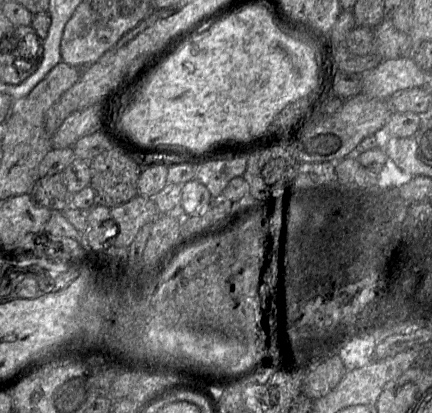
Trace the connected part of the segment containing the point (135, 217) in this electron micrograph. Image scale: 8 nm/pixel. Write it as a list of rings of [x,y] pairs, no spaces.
[[[140,195],[125,204],[111,208],[110,212],[118,226],[115,248],[129,248],[139,230],[161,216],[153,199]]]

